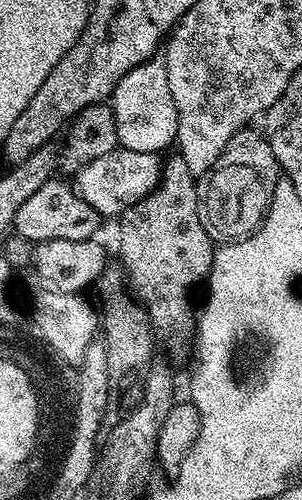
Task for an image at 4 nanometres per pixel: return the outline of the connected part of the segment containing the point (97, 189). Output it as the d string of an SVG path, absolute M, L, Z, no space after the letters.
M117 147L110 154L102 155L78 172L74 178L74 187L96 212L103 217L114 218L148 196L160 183L161 175L162 160L157 153Z

